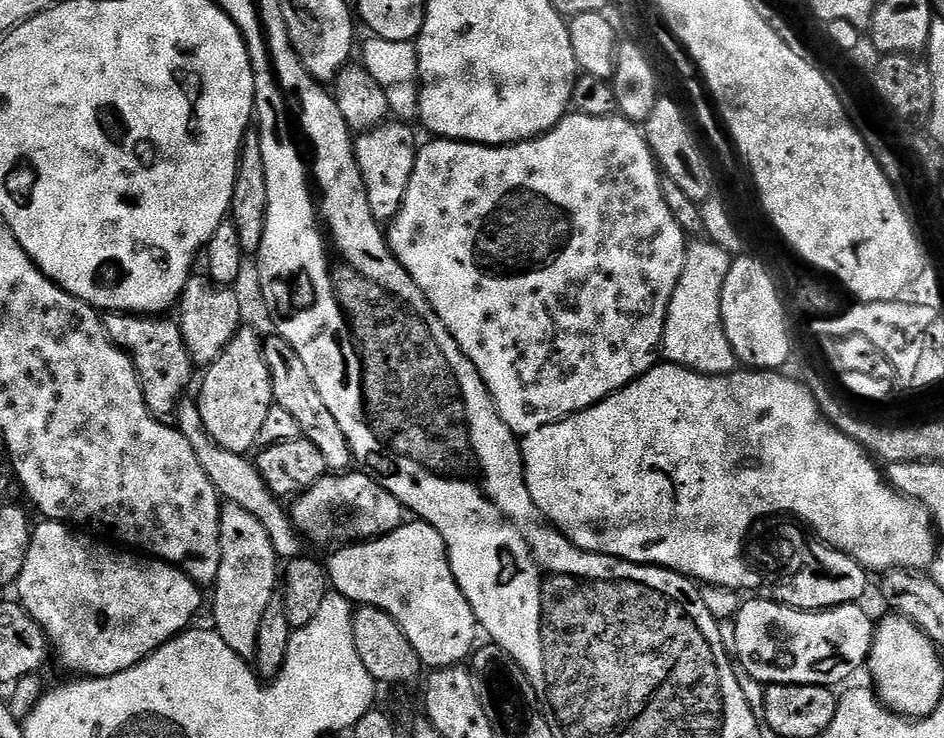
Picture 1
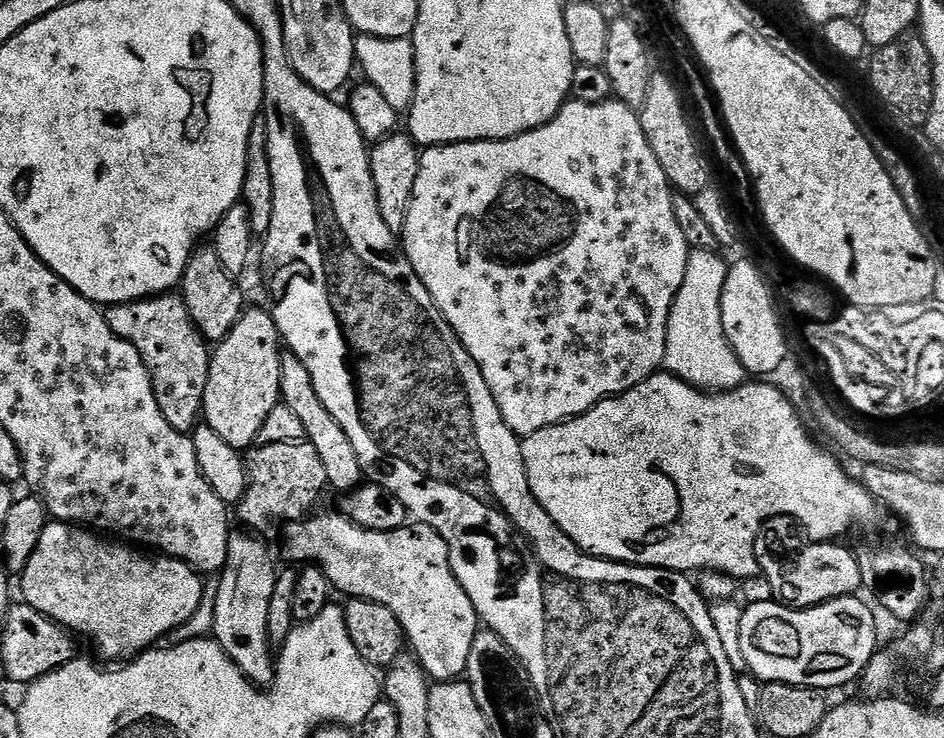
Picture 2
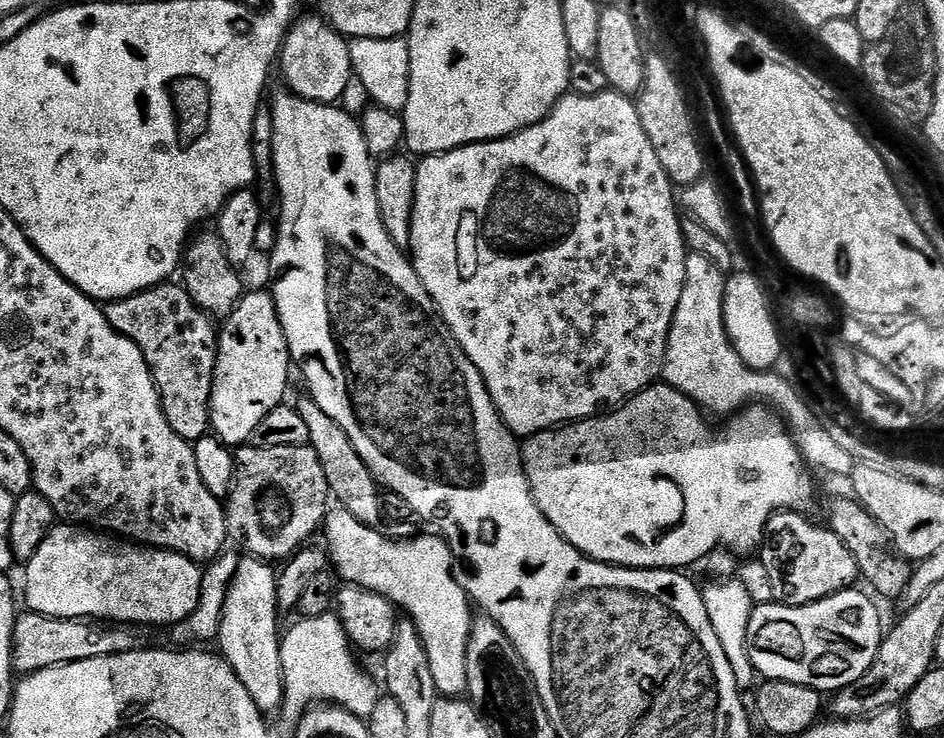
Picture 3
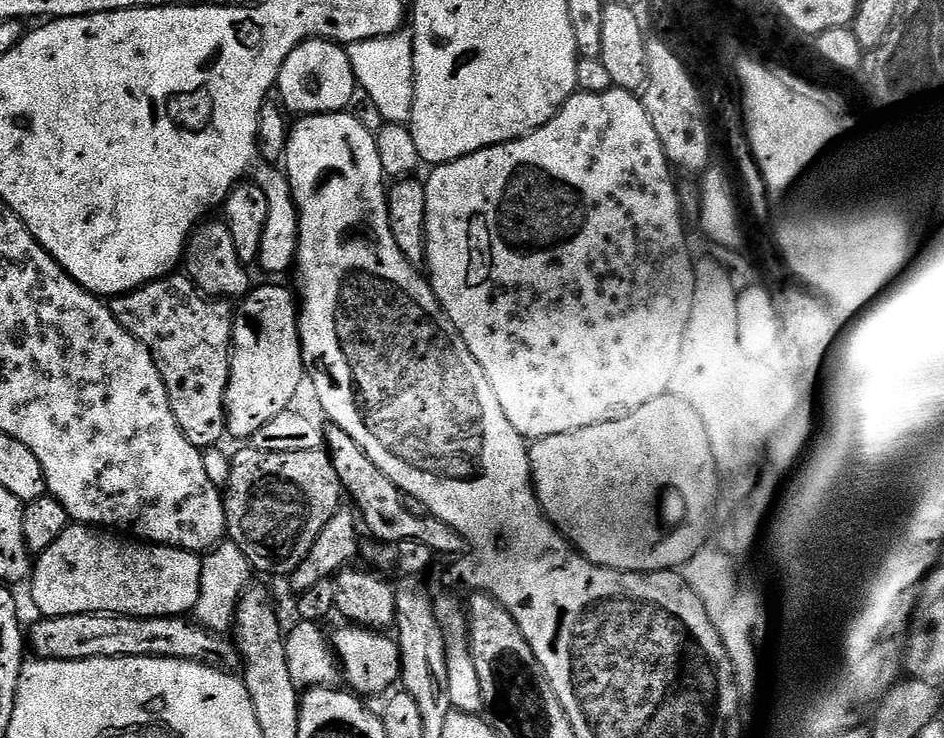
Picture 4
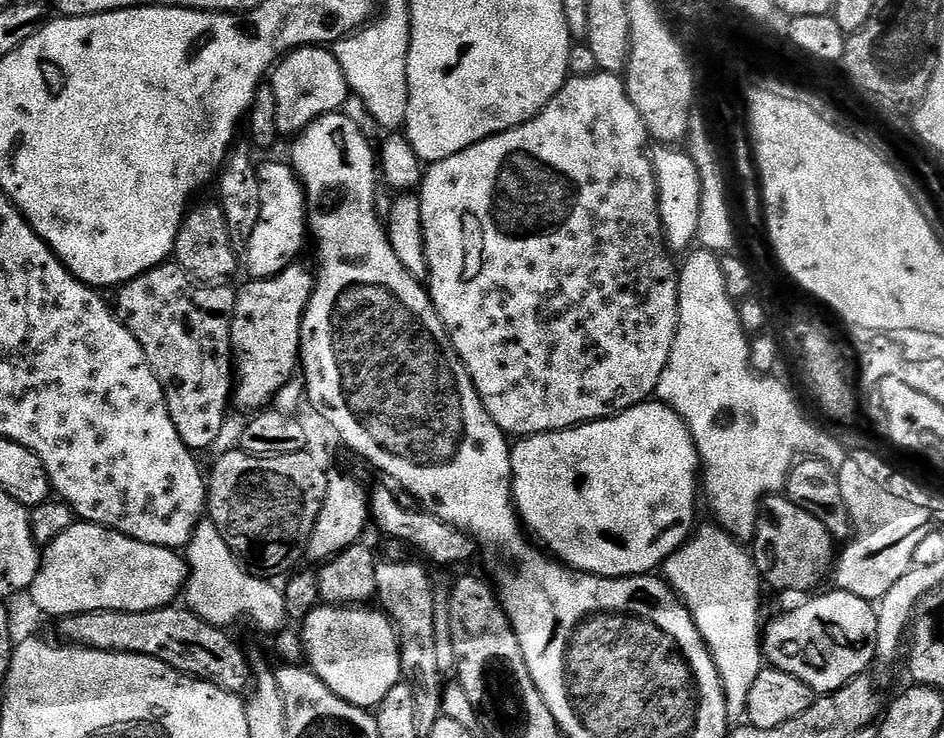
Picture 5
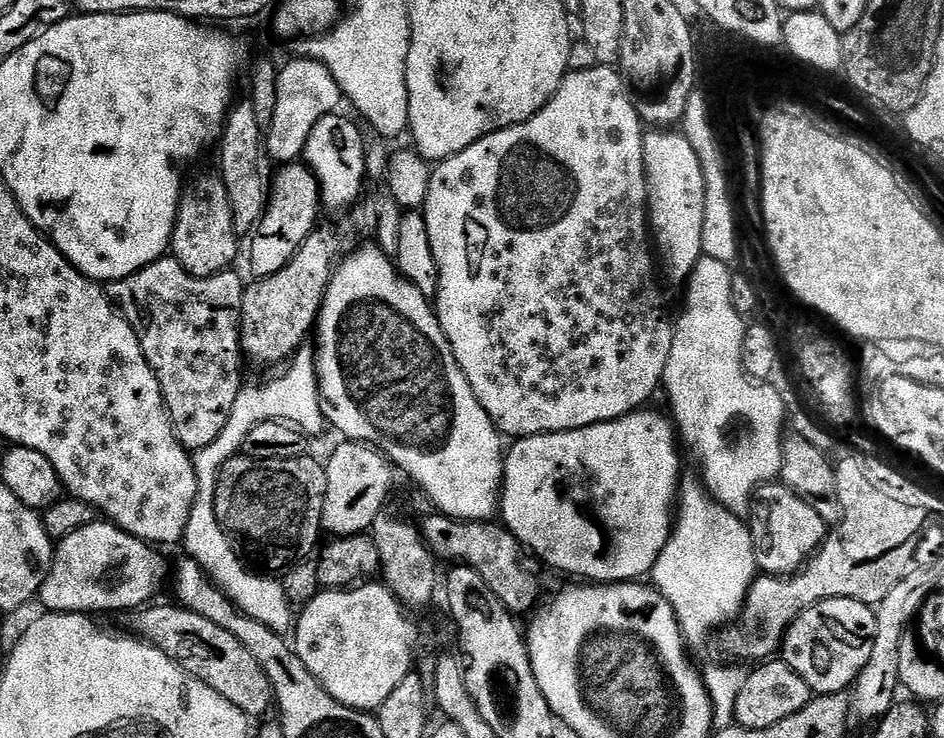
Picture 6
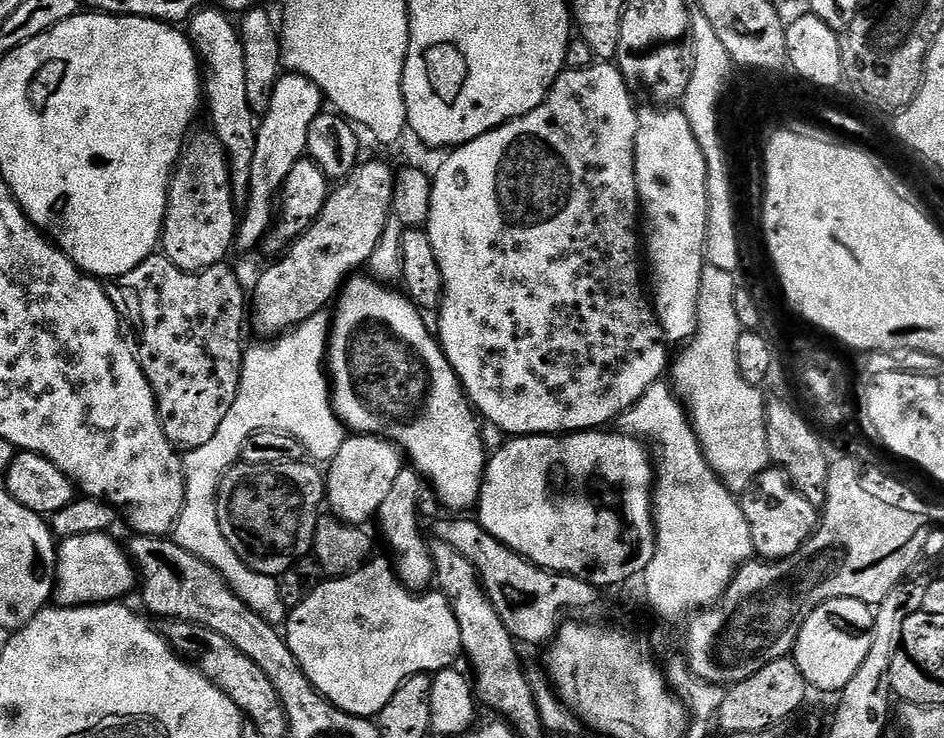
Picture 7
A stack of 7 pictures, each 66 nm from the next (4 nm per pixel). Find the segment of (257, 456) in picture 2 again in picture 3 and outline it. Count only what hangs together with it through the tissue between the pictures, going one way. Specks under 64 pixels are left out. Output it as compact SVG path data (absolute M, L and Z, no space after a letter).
M240 446L235 449L236 475L232 477L232 490L226 497L228 538L241 548L241 553L265 562L287 561L309 543L312 535L321 531L324 517L330 511L330 493L322 462L311 446L270 446L254 448Z

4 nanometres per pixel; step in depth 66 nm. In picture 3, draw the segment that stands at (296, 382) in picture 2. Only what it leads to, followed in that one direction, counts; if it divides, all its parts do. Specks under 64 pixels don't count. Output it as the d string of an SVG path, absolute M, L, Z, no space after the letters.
M311 398L299 401L298 407L302 414L302 422L306 422L306 430L310 430L308 444L318 454L322 470L326 473L329 493L335 499L337 496L340 499L337 500L339 507L354 514L354 518L358 518L364 524L379 525L379 520L382 520L381 489L372 477L366 462L362 462L358 450L354 450L346 430L342 430L342 426L338 426L338 422L334 422L334 418L330 418L330 414L326 414L326 410L322 410L322 406L315 404Z

